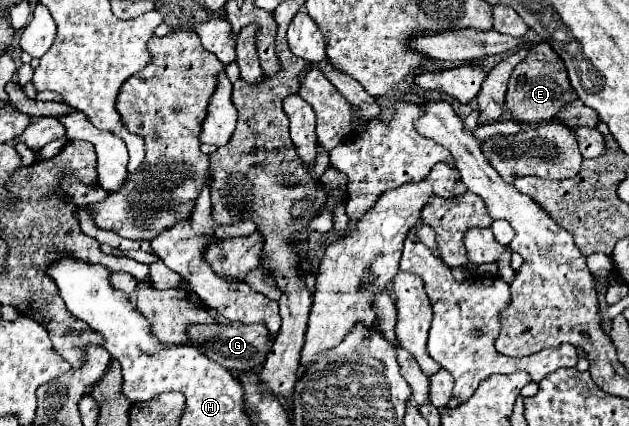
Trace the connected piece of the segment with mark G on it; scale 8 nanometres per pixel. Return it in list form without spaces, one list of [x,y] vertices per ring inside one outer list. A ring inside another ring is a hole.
[[[235,323],[193,325],[187,329],[187,337],[193,347],[197,347],[203,355],[217,361],[225,369],[229,369],[233,375],[245,371],[257,371],[259,365],[263,365],[267,353],[271,351],[271,343],[273,343],[273,339],[267,335],[267,329],[263,325],[235,325]]]

